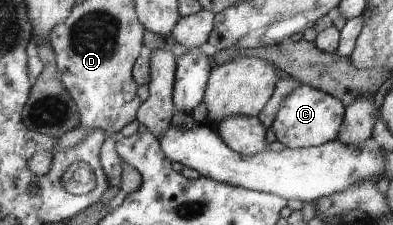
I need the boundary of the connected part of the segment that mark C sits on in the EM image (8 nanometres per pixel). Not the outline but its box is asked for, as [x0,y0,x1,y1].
[272,84,347,149]

